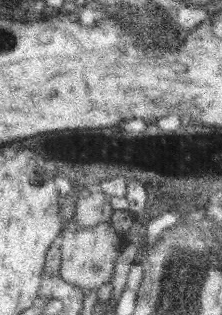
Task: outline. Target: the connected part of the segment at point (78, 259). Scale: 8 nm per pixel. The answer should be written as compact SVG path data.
M73 219L62 231L58 244L62 252L63 280L79 286L84 292L98 290L104 284L112 282L116 264L121 256L121 238L115 231L112 222L101 222L97 226L81 226Z

